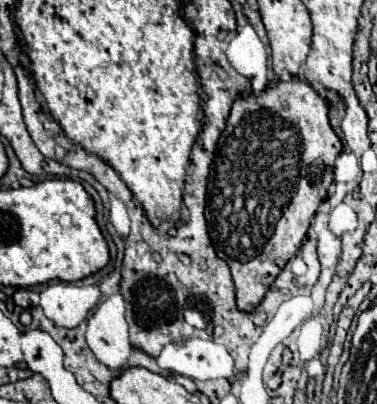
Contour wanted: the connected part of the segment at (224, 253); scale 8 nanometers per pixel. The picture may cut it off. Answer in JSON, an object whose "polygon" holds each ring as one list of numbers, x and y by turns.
{"polygon":[[297,78,269,86,261,96,243,94,233,102,209,172,205,218,217,256,231,268,241,312,253,312,263,302,279,272,297,254,311,218,327,198,327,190,333,184,333,164,343,148,329,126,327,112,327,100]]}

